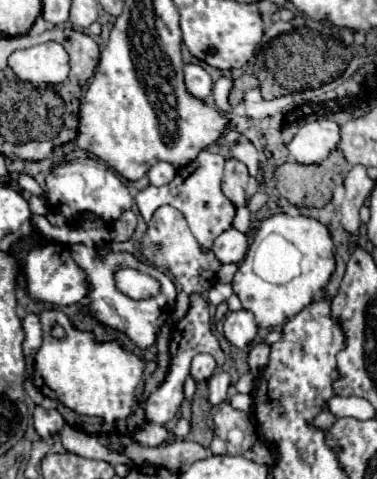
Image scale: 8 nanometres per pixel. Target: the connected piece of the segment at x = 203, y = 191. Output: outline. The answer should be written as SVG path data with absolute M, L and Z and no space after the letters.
M204 150L204 152L198 154L198 158L192 164L180 168L176 178L170 184L148 186L146 190L138 192L136 204L138 204L140 214L144 216L144 220L148 222L156 208L160 208L164 204L170 204L184 214L192 234L202 244L202 248L204 250L212 248L212 242L216 240L216 236L220 236L224 230L228 230L232 226L232 220L234 220L234 214L236 214L234 204L220 190L220 180L222 180L222 174L224 174L224 162L226 160L220 154Z

